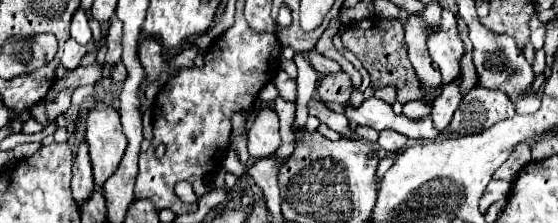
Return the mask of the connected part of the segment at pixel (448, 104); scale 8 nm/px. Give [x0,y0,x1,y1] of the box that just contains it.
[431,81,463,131]

